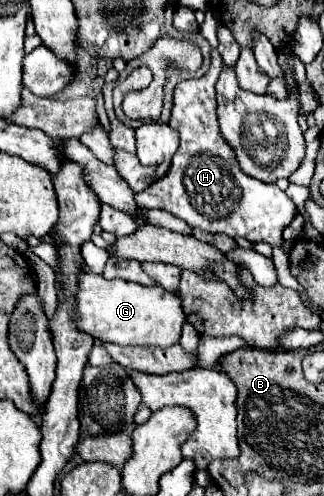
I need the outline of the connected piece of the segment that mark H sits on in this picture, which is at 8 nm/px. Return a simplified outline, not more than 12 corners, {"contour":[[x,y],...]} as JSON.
{"contour":[[210,70],[174,88],[172,166],[136,194],[204,232],[282,242],[294,202],[240,170]]}

